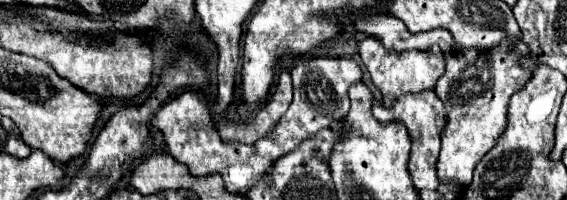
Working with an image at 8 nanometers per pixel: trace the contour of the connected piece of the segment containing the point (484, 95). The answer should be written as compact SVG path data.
M356 16L352 24L358 32L374 36L388 50L427 50L427 46L438 44L444 52L445 73L434 88L436 96L448 110L448 124L442 134L442 150L438 158L438 176L448 180L460 180L462 184L472 182L472 172L480 158L492 150L506 130L508 124L508 102L524 84L532 78L532 70L520 64L520 58L530 56L524 42L506 40L492 50L460 48L448 30L430 30L422 34L410 34L406 26L394 16Z

